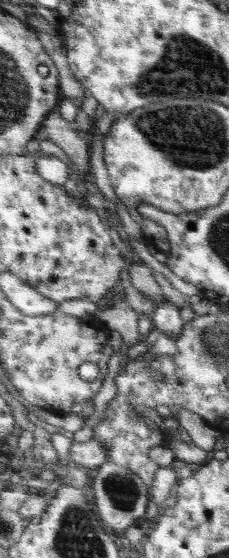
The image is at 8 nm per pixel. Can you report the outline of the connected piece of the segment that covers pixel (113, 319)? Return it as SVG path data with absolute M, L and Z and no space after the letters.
M123 298L123 301L111 307L110 310L104 310L101 322L110 330L119 331L123 339L124 348L128 348L135 343L139 343L139 339L143 339L139 333L139 317L132 307Z

